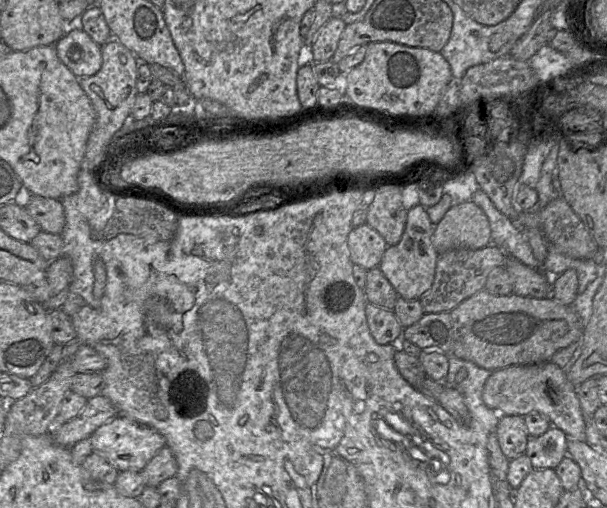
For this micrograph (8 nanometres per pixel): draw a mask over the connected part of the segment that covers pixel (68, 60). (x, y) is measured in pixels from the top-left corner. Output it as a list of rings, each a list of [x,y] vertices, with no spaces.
[[[71,25],[55,43],[57,56],[78,77],[95,75],[101,68],[101,46],[78,25]]]

